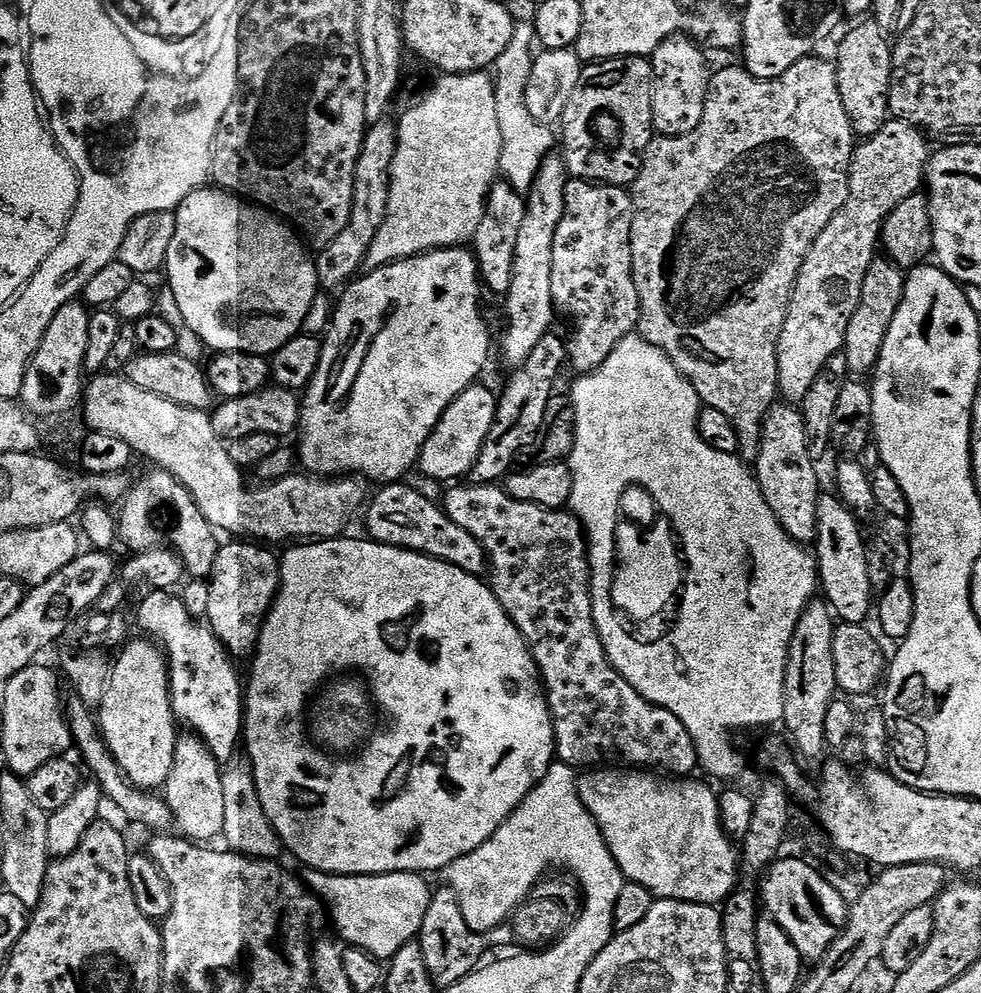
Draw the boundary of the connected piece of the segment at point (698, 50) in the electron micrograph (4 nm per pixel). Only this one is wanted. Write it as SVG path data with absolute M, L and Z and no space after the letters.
M677 31L666 38L650 55L652 62L652 127L662 136L690 134L698 122L702 122L702 110L706 110L706 94L710 79L710 67L704 57L705 49L692 36Z

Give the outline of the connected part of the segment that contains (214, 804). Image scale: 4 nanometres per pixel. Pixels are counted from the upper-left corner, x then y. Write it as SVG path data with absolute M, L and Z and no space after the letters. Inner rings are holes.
M184 735L176 741L174 766L170 770L170 778L164 783L162 794L172 810L175 827L193 842L208 842L211 836L219 837L223 833L226 822L226 801L222 790L224 772L221 761L199 736Z

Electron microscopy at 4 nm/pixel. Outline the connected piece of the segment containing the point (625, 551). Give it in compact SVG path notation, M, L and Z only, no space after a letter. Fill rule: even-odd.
M656 527L654 530L639 530L634 528L617 528L618 536L614 539L614 554L616 557L616 569L612 581L612 601L618 612L634 616L650 616L661 608L664 601L668 600L678 584L678 566L676 562L682 558L678 547L671 543L666 527Z

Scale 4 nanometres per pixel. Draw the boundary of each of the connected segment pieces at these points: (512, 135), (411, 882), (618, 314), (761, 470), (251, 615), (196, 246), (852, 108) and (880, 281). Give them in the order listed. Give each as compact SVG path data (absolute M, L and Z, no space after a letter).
M519 21L510 43L494 65L494 104L497 107L498 128L502 135L500 172L503 179L521 194L527 193L541 162L551 153L551 146L556 142L555 133L549 127L536 123L526 107L526 85L534 59L532 46L534 48L535 44L535 25L531 21Z
M312 870L307 873L306 884L317 897L324 899L336 928L340 931L339 939L345 945L366 950L381 962L391 961L402 946L413 943L422 930L422 922L426 922L426 912L432 902L433 889L423 875L418 872L383 872L373 876L338 876L327 872Z
M569 179L564 195L564 217L562 222L558 222L558 234L554 234L554 270L550 270L550 290L552 291L552 303L557 313L565 312L570 319L576 323L576 333L573 334L572 340L567 341L566 356L577 369L577 373L583 374L593 372L622 342L622 338L633 335L637 331L640 323L640 303L638 302L638 286L634 286L634 274L632 273L632 197L623 187L615 184L598 184L586 180Z
M787 402L773 404L762 425L762 442L754 462L754 475L760 483L764 500L770 510L774 510L774 518L778 518L792 540L805 546L811 545L816 538L816 515L822 495L816 468L810 458L803 411Z
M232 542L219 549L216 560L212 564L212 574L207 581L210 594L210 606L206 617L216 637L224 643L233 657L251 657L257 651L260 643L260 629L264 627L264 621L268 619L272 605L276 603L276 596L280 593L280 560L271 552L271 547L261 546L256 542Z
M205 186L199 188L197 192L191 192L181 202L175 213L174 242L170 242L170 250L168 251L166 282L174 290L175 301L178 302L178 308L182 310L182 315L185 318L185 326L194 330L194 333L204 343L205 349L212 351L213 348L213 353L216 354L221 352L249 352L255 356L268 358L282 346L286 346L286 342L290 342L290 338L294 338L301 331L303 320L306 318L312 303L316 301L320 288L320 283L316 277L316 262L313 253L307 252L309 249L302 243L301 237L281 217L231 192L225 192L219 186Z
M865 20L845 34L834 55L838 94L842 94L842 106L846 106L846 118L850 118L853 133L860 138L873 136L888 123L893 72L893 47L889 37L875 20Z
M887 258L873 260L870 270L866 270L866 282L862 282L862 298L858 302L858 310L854 310L846 326L842 361L852 371L849 373L864 378L875 369L882 354L882 342L886 342L886 334L890 334L890 322L894 322L894 314L902 302L905 279L902 269Z

